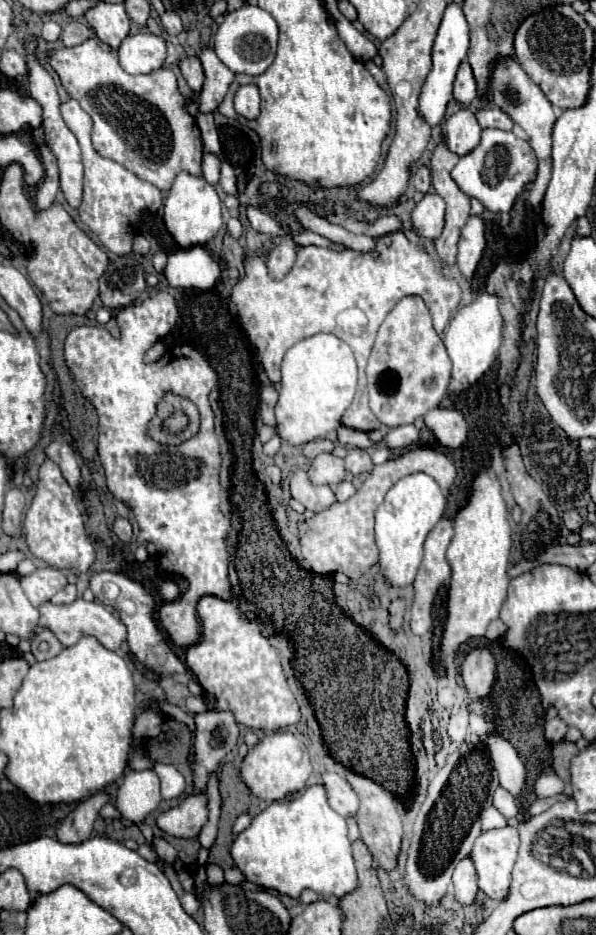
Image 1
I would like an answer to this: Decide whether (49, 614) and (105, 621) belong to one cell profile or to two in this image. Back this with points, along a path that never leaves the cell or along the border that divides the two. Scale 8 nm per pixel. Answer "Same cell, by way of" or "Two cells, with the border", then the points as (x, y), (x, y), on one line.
Same cell, by way of (51, 616), (97, 623)

